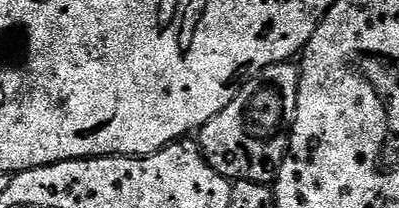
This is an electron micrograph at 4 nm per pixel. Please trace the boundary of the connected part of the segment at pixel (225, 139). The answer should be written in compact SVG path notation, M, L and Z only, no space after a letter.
M291 61L270 65L248 76L238 86L229 107L217 111L217 115L198 130L197 144L209 167L232 183L274 182L283 160L289 156L291 124L295 121L298 94L299 65Z

